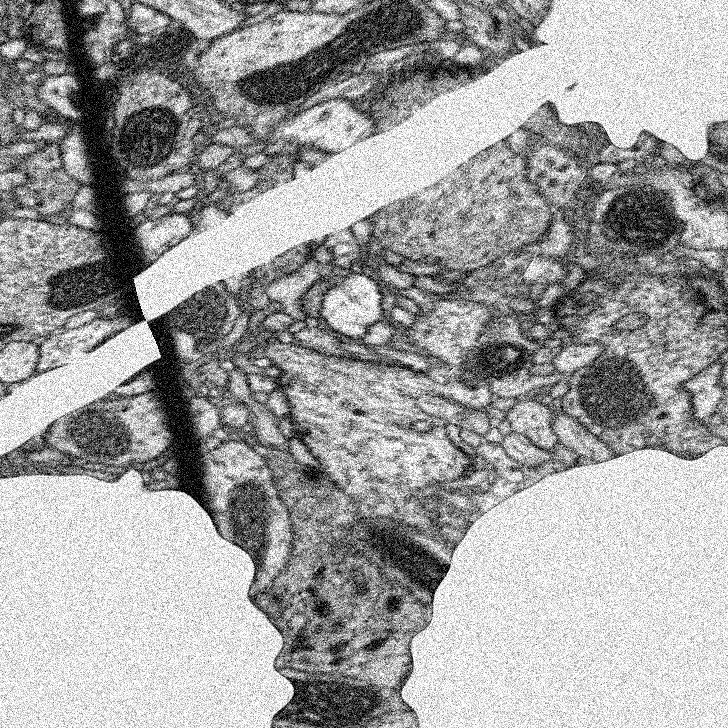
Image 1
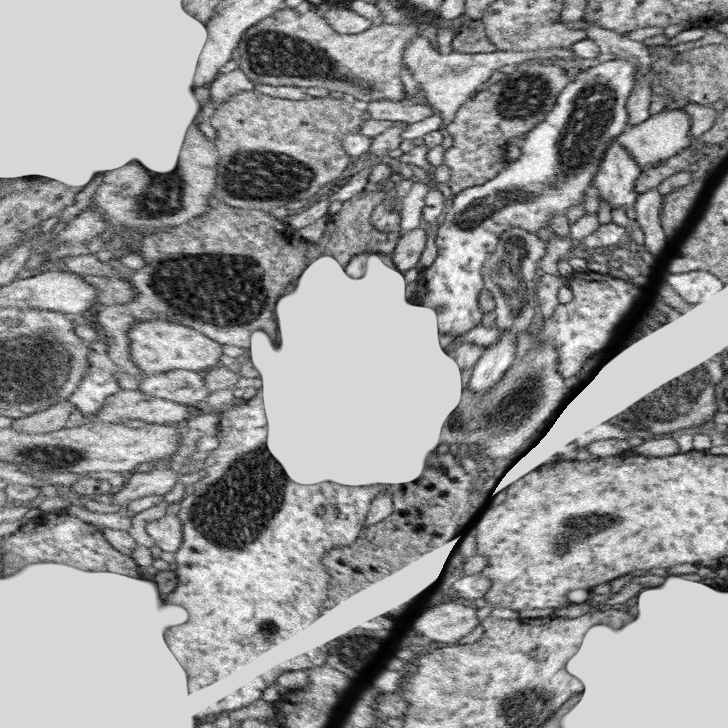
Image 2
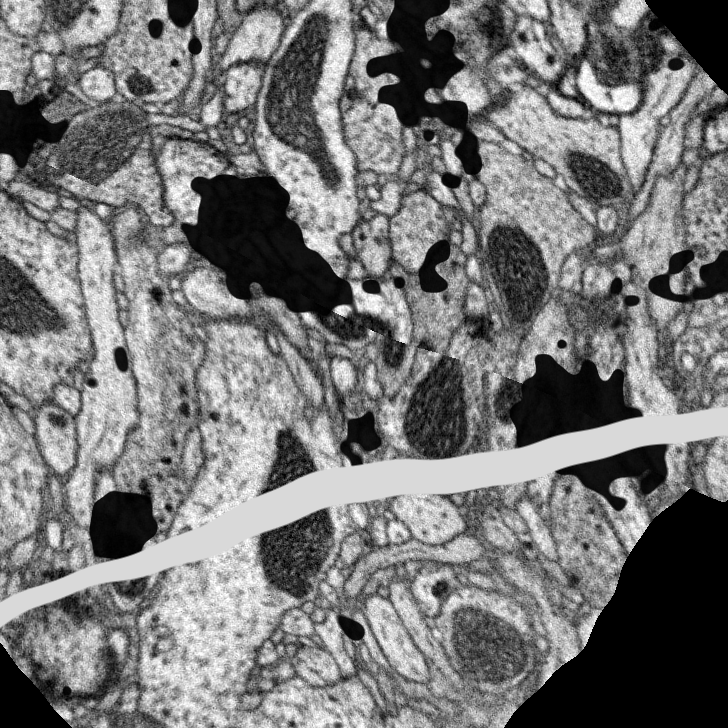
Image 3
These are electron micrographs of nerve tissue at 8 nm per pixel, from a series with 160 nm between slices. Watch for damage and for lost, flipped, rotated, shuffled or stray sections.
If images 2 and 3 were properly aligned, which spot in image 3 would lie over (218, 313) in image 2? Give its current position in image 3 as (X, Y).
(417, 435)

